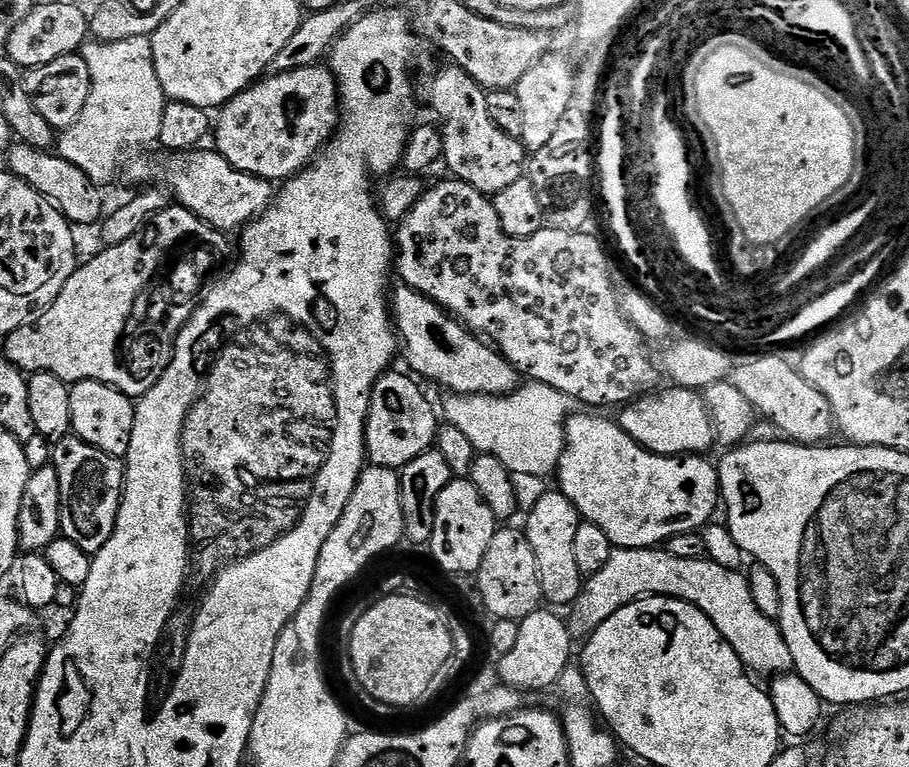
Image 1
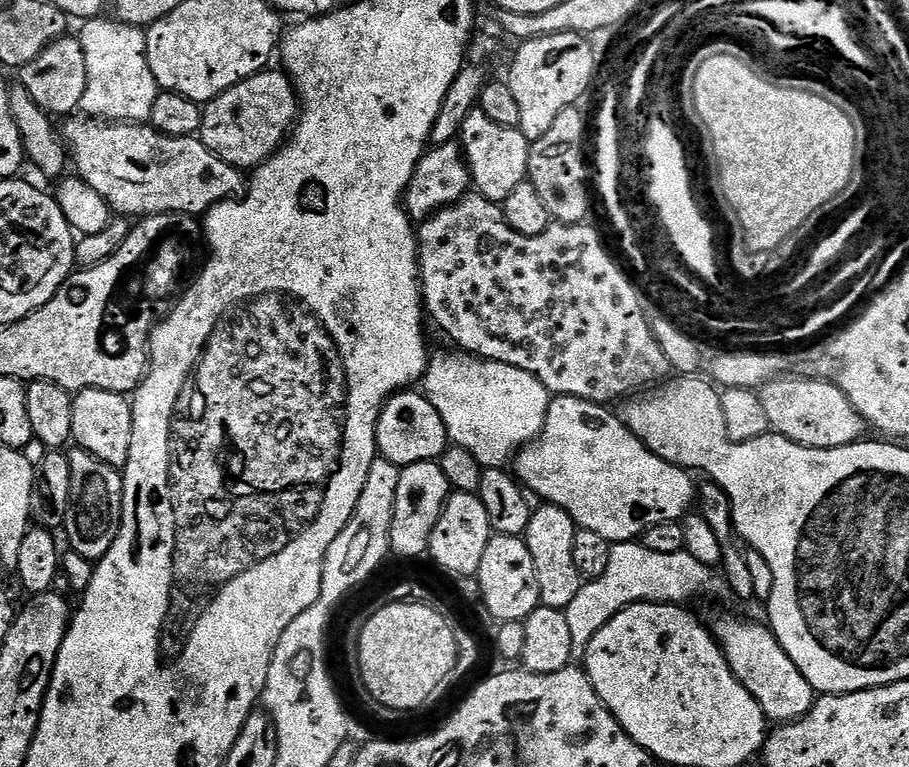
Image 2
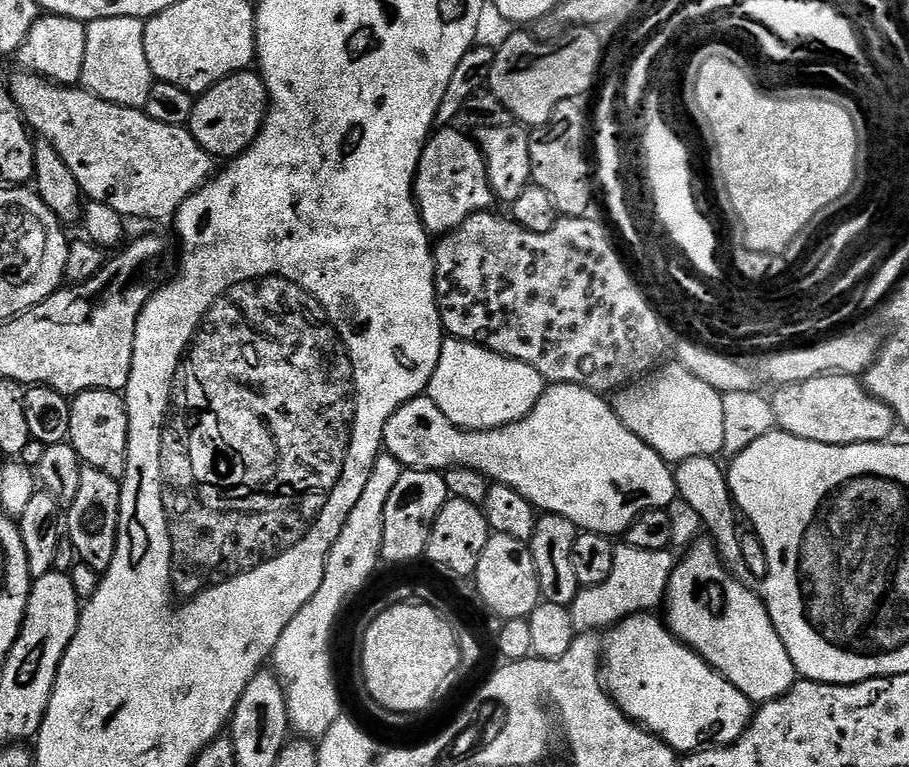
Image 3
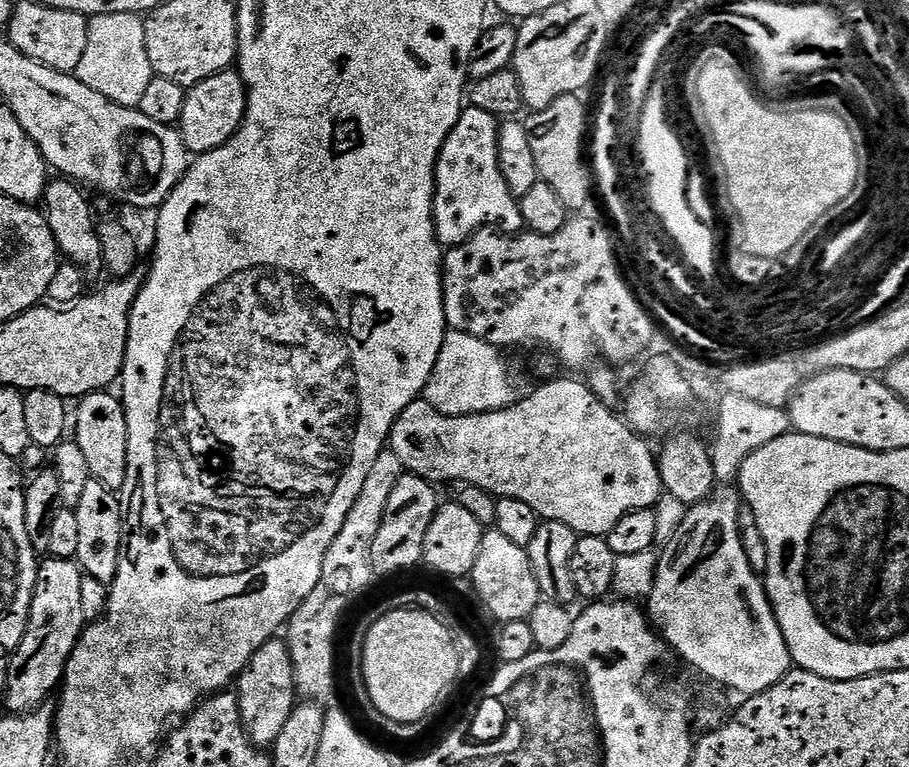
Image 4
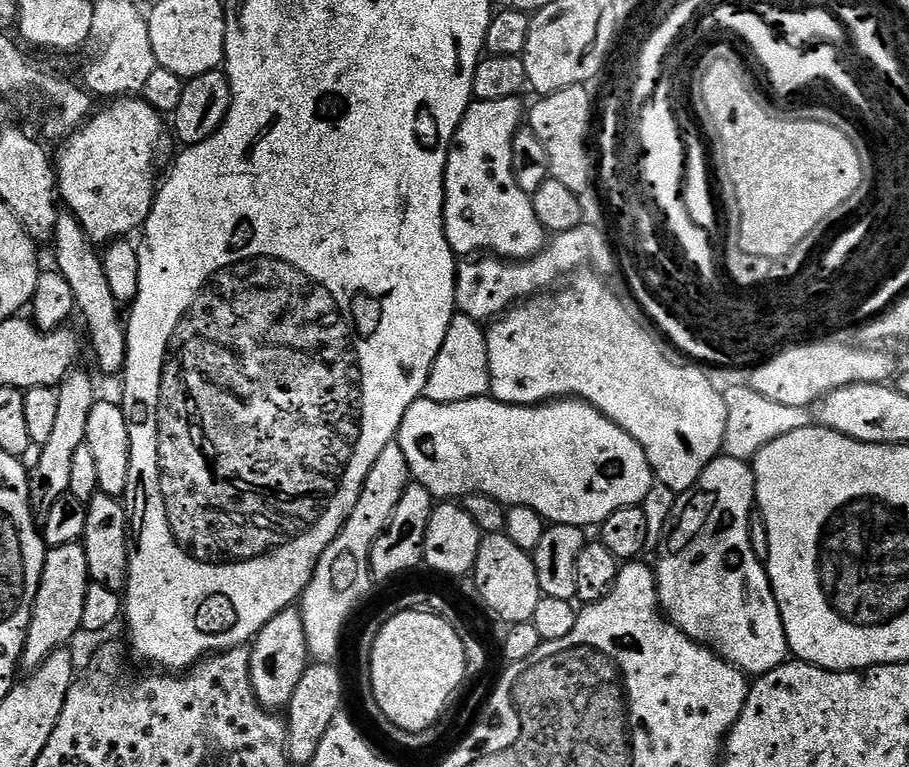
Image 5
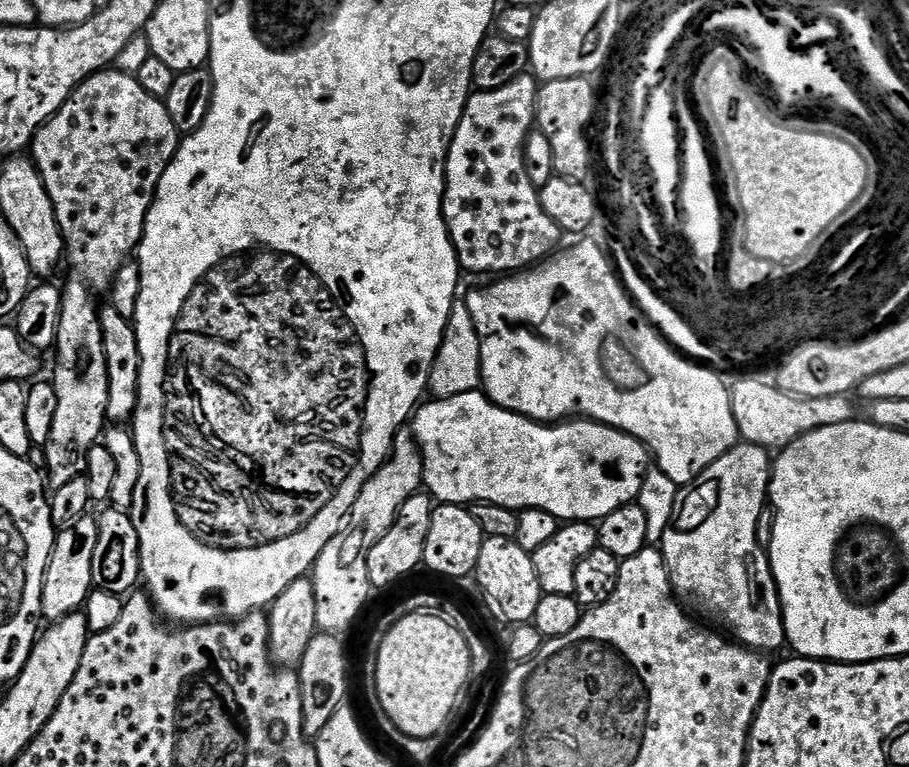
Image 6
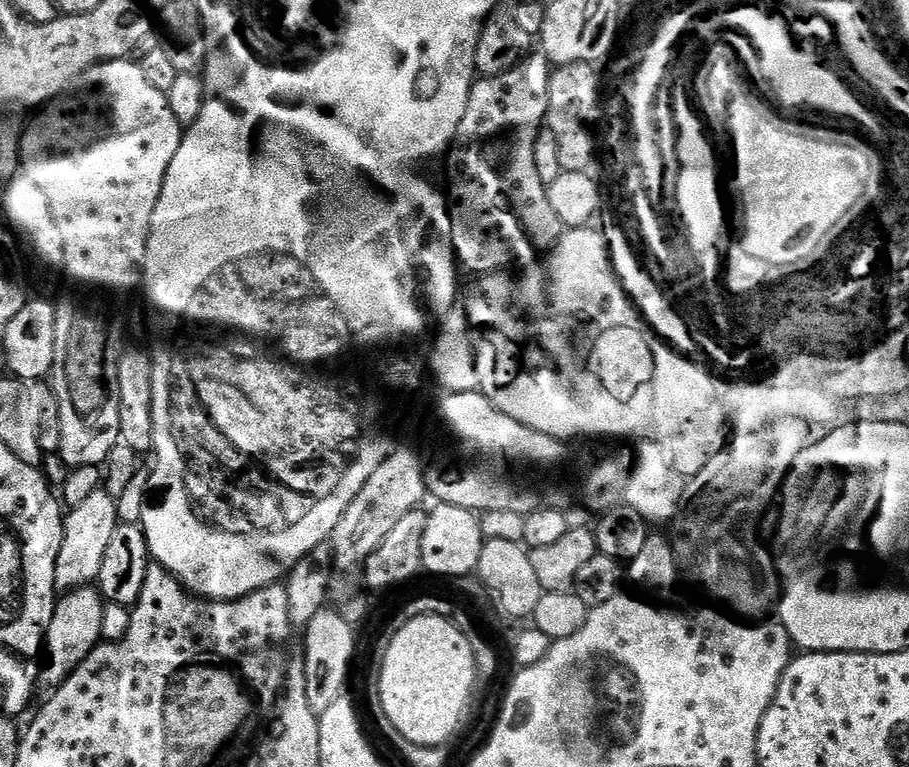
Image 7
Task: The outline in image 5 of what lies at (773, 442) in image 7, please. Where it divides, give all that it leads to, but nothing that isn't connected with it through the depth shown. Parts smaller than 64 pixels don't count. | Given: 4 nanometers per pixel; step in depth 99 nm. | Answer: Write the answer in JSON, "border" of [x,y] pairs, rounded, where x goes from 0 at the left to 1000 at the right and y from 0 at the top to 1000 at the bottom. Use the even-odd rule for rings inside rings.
{"border":[[[800,592],[789,595],[779,604],[762,636],[745,645],[719,734],[722,773],[729,802],[760,834],[782,845],[799,864],[827,884],[842,881],[869,855],[856,785],[845,757],[845,742],[837,726],[829,722],[823,700],[831,662],[832,621],[827,605]]]}

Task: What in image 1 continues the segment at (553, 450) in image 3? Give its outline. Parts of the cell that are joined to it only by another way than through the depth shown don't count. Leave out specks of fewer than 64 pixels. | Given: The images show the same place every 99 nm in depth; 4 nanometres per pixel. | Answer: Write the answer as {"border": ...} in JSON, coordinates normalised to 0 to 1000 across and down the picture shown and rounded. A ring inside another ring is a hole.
{"border":[[[436,484],[424,485],[409,506],[400,570],[405,583],[404,598],[410,606],[443,613],[448,605],[455,602],[455,597],[479,580],[482,537],[475,533],[474,524],[466,518],[465,508],[457,501],[459,497],[452,489],[443,490]],[[637,537],[626,542],[625,554],[620,557],[620,591],[609,621],[616,625],[615,640],[637,665],[639,679],[660,687],[678,714],[721,716],[734,711],[735,704],[746,696],[770,694],[787,674],[783,671],[794,648],[792,617],[784,601],[782,605],[770,592],[725,595],[712,589],[682,559],[677,546],[668,548],[664,540]]]}

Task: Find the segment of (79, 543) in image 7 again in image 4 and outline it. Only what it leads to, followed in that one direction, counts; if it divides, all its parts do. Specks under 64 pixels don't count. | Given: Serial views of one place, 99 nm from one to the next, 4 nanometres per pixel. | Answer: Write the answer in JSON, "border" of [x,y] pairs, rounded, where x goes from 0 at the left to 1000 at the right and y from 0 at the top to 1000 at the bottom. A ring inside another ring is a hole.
{"border":[[[63,725],[48,729],[43,731],[40,743],[40,763],[26,831],[9,863],[7,911],[8,927],[13,931],[37,928],[54,911],[53,905],[69,888],[75,860],[95,817],[90,801],[92,747],[87,734]]]}

